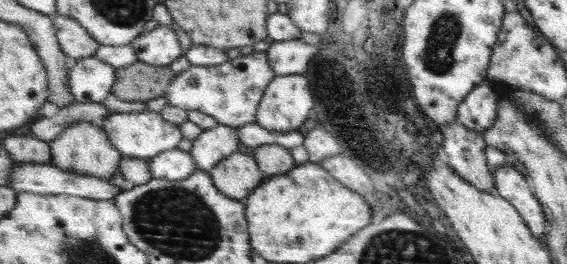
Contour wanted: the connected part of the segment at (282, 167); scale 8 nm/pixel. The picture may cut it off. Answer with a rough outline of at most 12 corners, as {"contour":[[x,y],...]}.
{"contour":[[277,143],[253,153],[265,177],[297,167],[293,151]]}

